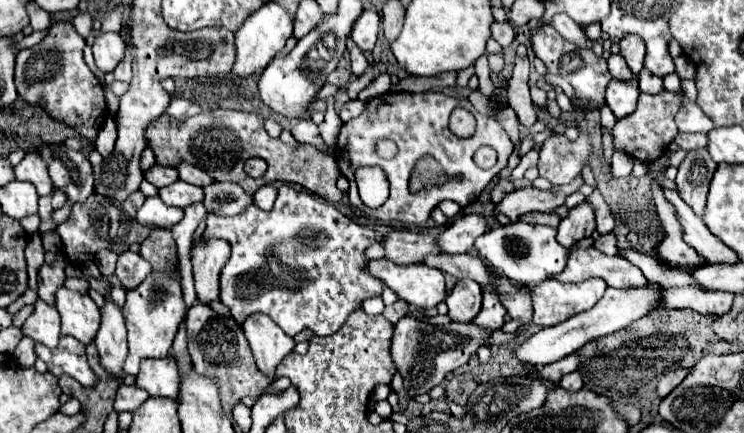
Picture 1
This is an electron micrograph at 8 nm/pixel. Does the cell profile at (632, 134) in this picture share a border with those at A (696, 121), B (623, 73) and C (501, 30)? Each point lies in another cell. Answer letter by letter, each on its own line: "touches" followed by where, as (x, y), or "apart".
A: touches (676, 114)
B: apart
C: apart

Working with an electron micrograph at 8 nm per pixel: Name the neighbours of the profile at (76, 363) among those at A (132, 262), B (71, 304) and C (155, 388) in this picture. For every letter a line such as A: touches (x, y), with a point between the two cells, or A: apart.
A: apart
B: touches (75, 338)
C: apart

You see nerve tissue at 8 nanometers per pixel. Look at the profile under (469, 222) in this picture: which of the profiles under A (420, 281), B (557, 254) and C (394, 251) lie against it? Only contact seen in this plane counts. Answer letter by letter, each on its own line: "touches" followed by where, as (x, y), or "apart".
A: apart
B: touches (478, 236)
C: touches (435, 244)

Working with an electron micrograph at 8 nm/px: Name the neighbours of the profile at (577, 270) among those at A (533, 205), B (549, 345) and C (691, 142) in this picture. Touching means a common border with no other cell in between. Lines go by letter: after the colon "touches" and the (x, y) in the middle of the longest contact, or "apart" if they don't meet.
A: apart
B: touches (627, 290)
C: apart

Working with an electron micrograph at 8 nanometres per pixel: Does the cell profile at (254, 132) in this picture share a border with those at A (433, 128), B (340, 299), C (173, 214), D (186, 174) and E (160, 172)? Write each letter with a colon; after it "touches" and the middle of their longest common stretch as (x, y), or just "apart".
A: touches (338, 164)
B: touches (324, 199)
C: apart
D: touches (196, 167)
E: touches (164, 165)

